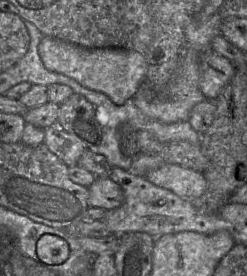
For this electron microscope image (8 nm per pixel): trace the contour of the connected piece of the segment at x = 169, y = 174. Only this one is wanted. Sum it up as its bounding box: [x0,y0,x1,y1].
[145,162,206,199]

